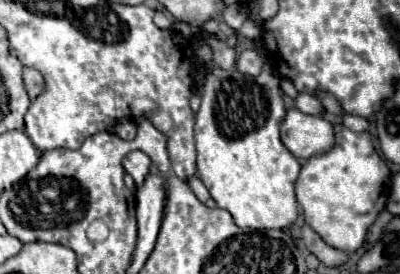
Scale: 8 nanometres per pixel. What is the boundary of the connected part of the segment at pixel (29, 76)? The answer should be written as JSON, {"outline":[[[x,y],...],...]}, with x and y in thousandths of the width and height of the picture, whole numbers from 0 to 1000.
{"outline":[[[73,245],[58,252],[58,303],[63,303],[63,318],[68,318],[73,361],[88,361],[88,354],[113,325],[113,296],[108,296],[103,266],[88,259],[88,252],[73,252]]]}

